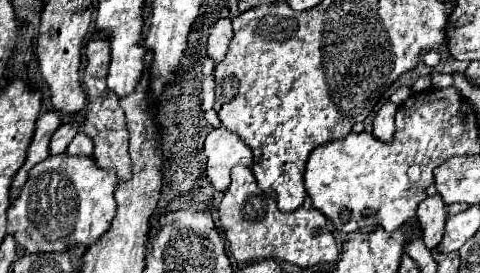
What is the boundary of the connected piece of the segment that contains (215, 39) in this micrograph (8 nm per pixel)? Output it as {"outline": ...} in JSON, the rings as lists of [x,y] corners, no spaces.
{"outline":[[[222,18],[212,26],[212,32],[208,38],[208,56],[214,60],[214,64],[222,62],[222,58],[226,56],[232,36],[234,32],[232,32],[232,24],[228,18]]]}

